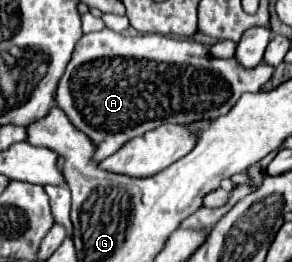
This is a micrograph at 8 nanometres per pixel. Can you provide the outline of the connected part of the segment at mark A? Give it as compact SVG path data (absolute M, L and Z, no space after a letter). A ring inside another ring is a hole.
M110 29L82 35L70 65L56 89L56 105L68 115L70 123L82 133L90 135L90 141L98 145L94 161L102 161L116 153L126 141L144 135L146 131L162 123L192 123L198 119L218 119L226 115L244 93L256 93L272 77L274 69L260 63L254 69L244 69L236 59L214 59L208 55L208 47L190 39L172 39L166 35L120 35Z

